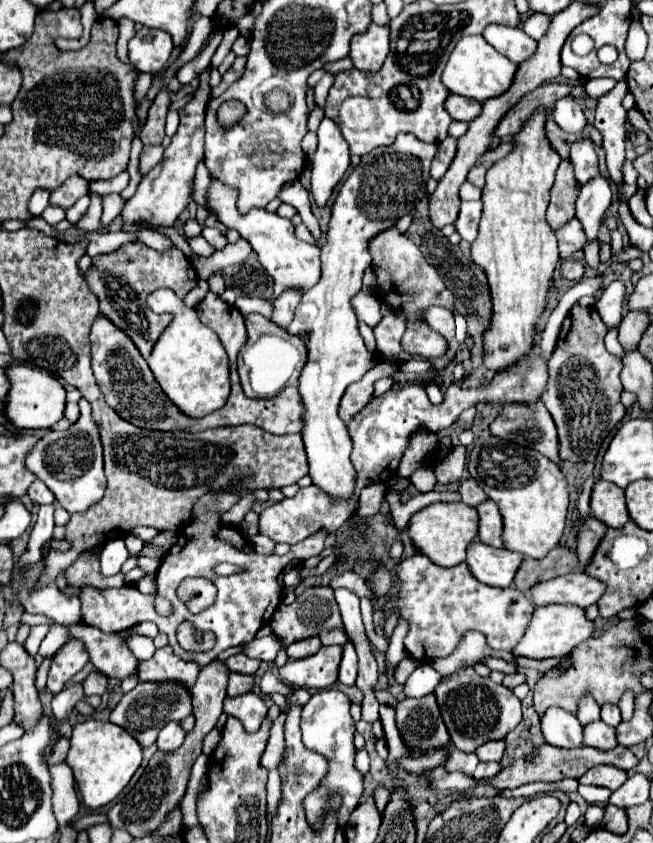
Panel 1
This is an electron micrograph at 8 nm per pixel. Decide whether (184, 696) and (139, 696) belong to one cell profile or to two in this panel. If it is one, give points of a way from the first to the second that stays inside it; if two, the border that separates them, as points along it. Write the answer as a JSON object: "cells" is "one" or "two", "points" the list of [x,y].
{"cells":"one","points":[[161,701]]}

